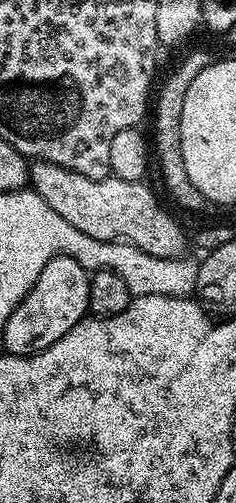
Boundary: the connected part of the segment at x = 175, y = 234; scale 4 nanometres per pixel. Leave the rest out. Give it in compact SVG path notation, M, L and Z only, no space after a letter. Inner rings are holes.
M34 160L30 164L29 187L60 214L60 218L65 218L67 222L72 222L80 234L88 234L88 238L97 240L118 240L121 244L131 244L144 254L152 254L156 258L179 258L188 246L188 236L182 233L182 228L166 213L164 205L158 201L158 196L149 188L149 183L136 180L121 180L115 176L107 175L105 180L93 180L82 174L76 174L67 168L56 166L47 160Z

